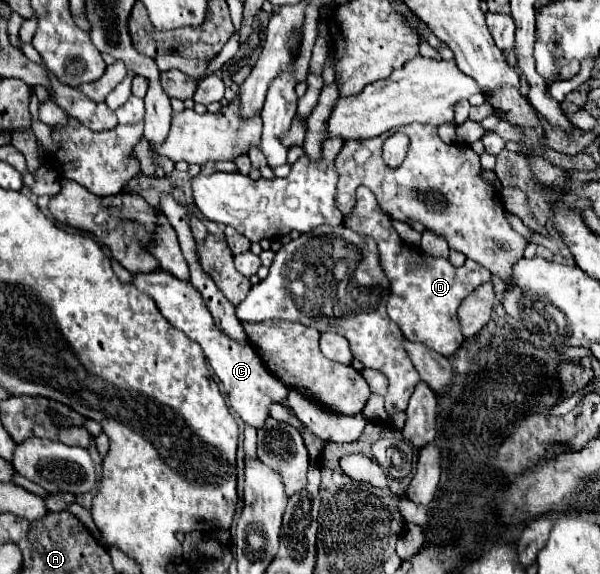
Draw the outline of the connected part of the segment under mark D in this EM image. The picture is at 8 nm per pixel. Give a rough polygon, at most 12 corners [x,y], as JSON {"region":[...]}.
{"region":[[373,192],[343,224],[377,244],[389,318],[443,356],[463,344],[457,308],[487,268],[425,256]]}

